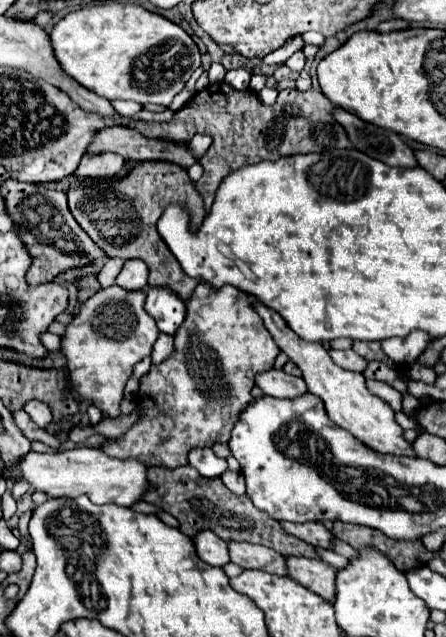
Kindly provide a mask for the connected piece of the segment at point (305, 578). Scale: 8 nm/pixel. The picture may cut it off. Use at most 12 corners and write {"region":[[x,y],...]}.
{"region":[[287,558],[289,576],[335,600],[337,570],[323,560]]}

